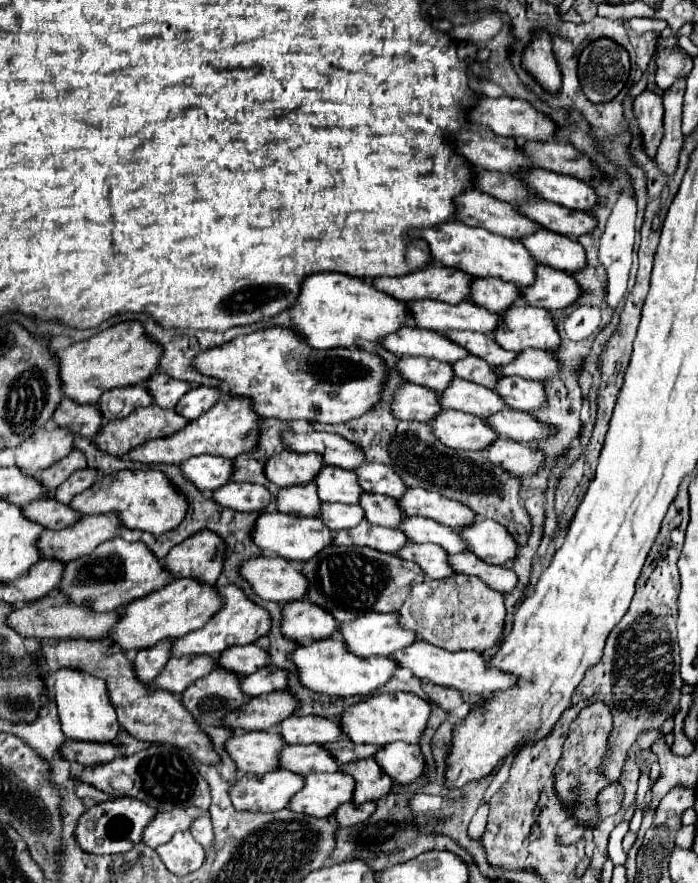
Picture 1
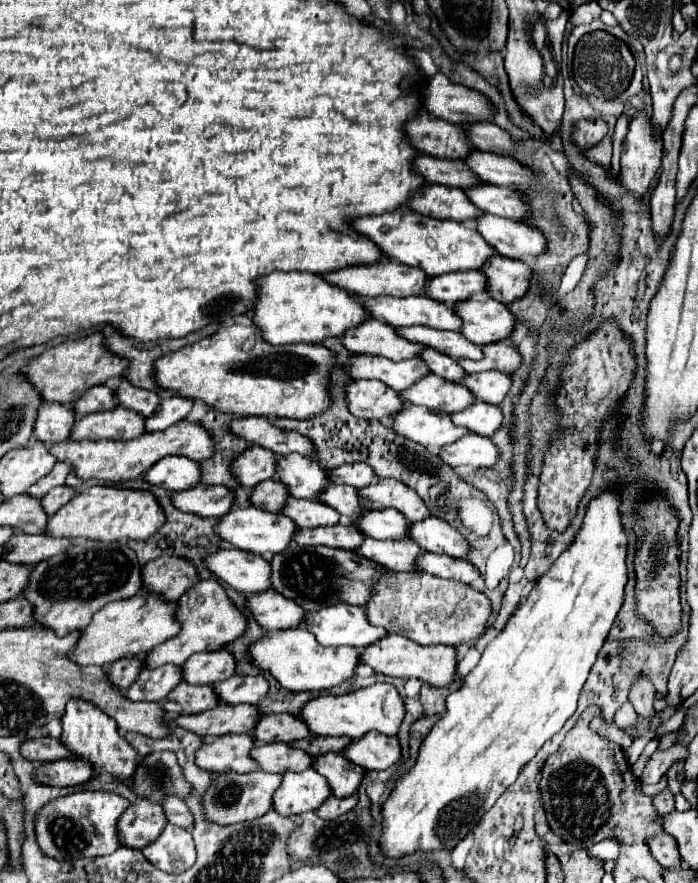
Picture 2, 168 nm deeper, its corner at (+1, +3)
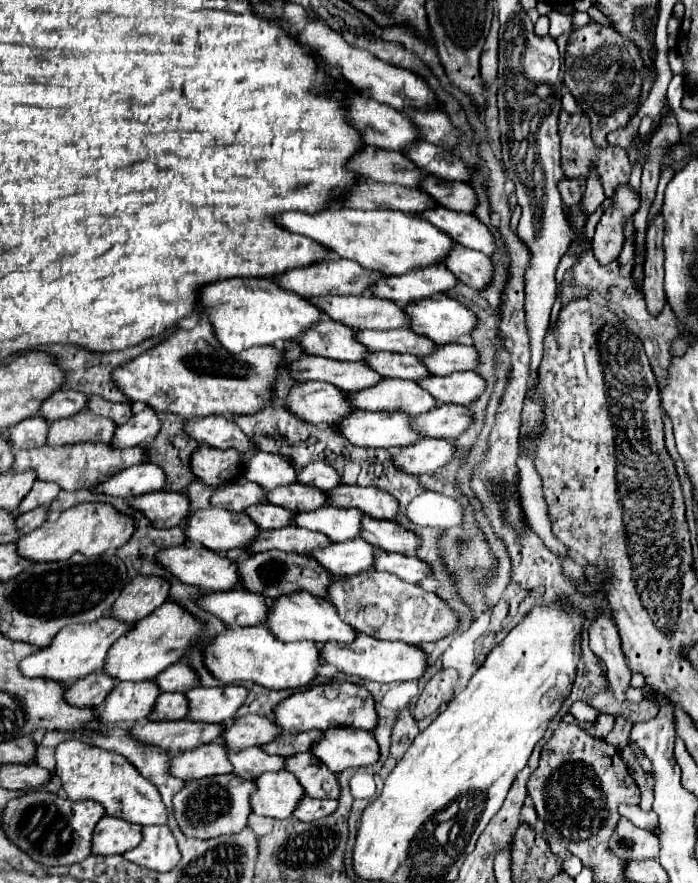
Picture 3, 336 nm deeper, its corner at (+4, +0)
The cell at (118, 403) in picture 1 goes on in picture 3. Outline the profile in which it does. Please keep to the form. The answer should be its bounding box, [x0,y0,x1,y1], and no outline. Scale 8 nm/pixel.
[40,389,88,421]

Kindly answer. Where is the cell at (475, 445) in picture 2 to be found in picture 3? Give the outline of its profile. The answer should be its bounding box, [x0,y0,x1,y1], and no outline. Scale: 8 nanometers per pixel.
[396,439,458,475]

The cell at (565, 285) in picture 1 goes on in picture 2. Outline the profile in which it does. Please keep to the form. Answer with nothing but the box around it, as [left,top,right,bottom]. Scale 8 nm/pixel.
[481,254,531,304]

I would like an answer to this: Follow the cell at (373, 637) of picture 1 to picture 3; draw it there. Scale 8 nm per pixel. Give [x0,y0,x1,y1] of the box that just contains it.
[266,591,358,645]

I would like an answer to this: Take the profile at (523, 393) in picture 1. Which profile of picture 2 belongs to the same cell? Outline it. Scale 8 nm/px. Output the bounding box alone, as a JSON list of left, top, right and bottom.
[459,372,511,404]

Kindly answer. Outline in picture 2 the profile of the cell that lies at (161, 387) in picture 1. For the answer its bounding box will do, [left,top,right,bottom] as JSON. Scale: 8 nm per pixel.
[115,380,159,416]

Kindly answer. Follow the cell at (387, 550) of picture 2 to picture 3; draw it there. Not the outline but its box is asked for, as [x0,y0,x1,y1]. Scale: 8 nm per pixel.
[310,539,382,577]

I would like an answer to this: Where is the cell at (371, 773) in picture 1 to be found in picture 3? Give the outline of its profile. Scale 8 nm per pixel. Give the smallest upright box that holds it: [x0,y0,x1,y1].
[286,753,340,799]

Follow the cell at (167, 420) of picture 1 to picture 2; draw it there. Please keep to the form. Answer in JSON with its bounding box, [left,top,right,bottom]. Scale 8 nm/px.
[71,408,145,440]

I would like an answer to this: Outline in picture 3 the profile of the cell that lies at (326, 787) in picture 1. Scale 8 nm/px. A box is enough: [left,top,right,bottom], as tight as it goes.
[252,771,306,819]

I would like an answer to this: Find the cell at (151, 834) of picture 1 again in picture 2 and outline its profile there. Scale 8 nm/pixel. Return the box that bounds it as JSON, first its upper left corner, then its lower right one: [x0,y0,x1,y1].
[119,798,167,848]

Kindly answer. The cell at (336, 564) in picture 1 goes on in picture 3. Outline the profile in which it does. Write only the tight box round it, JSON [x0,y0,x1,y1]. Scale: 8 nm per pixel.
[238,551,336,601]

